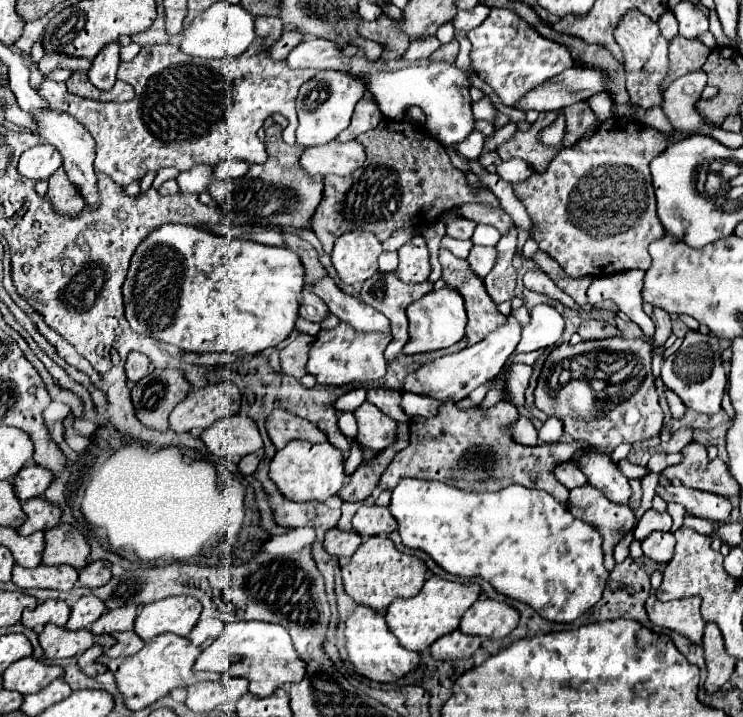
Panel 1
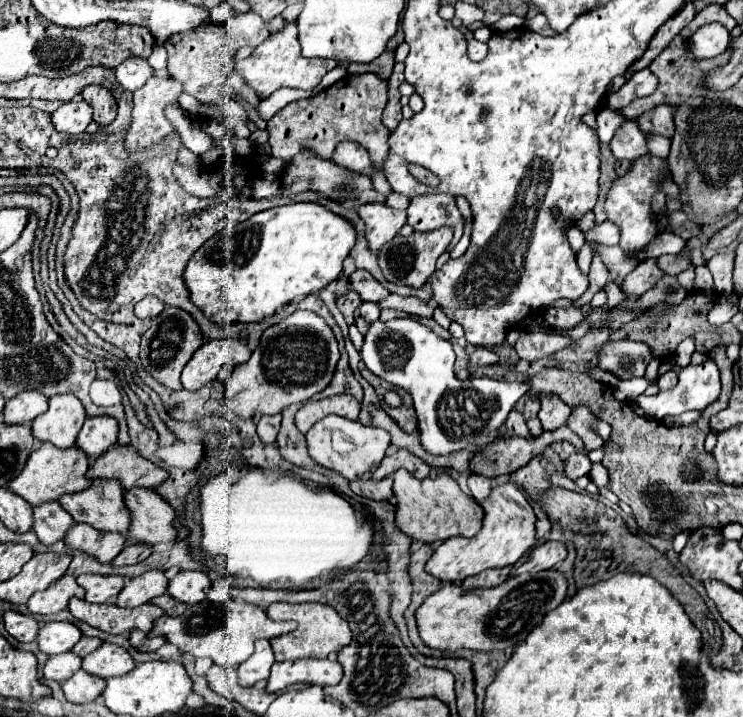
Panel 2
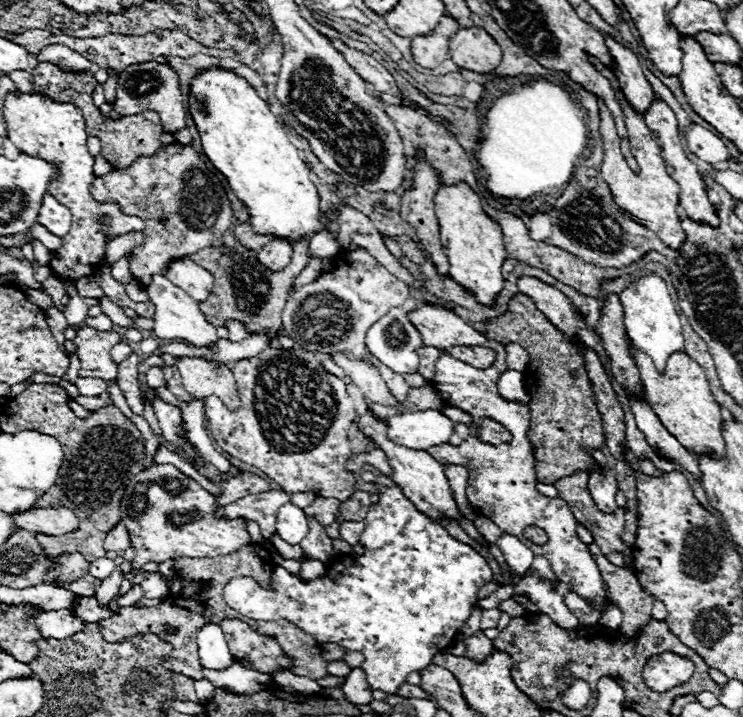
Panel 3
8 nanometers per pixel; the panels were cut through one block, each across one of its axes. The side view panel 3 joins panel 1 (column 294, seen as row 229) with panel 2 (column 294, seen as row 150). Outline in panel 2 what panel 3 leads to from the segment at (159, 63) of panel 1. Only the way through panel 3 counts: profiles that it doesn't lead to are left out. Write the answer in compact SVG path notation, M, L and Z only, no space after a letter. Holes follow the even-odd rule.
M288 22L282 32L268 36L258 50L248 56L246 60L236 62L236 70L242 74L246 86L250 86L260 100L266 100L278 88L298 88L298 90L314 90L326 72L336 68L336 60L324 58L302 58L300 44L298 44L298 28L296 22Z

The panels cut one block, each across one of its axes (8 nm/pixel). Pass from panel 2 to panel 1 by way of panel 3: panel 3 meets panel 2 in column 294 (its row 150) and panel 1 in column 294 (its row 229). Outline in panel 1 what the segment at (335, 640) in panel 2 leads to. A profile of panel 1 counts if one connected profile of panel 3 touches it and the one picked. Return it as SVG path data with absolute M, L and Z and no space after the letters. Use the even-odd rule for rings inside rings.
M252 620L252 622L228 624L224 628L224 634L216 642L212 642L208 648L202 650L202 654L194 664L194 670L216 670L220 674L228 674L232 666L230 658L248 666L248 672L244 672L242 676L250 680L250 692L256 696L268 696L276 688L288 682L302 680L306 674L306 664L298 658L288 630L272 622ZM234 656L240 656L240 658L234 658Z

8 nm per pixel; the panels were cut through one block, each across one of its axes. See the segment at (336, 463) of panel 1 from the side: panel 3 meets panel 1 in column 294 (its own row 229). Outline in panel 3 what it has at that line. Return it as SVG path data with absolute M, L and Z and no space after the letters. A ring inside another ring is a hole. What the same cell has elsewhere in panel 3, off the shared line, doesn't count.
M438 182L434 210L440 222L442 246L450 262L450 276L458 284L474 290L480 304L492 304L494 296L504 288L506 282L500 272L502 262L506 260L500 224L484 212L478 194L466 182L458 182L452 186Z

